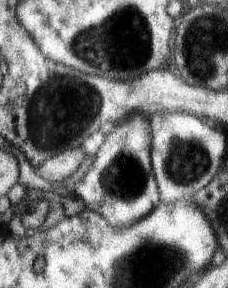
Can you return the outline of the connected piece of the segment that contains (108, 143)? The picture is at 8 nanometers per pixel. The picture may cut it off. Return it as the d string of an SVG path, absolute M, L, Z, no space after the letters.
M134 115L105 135L84 178L72 189L88 210L105 216L114 227L128 227L144 219L160 204L160 192L152 166L153 132L149 117Z

